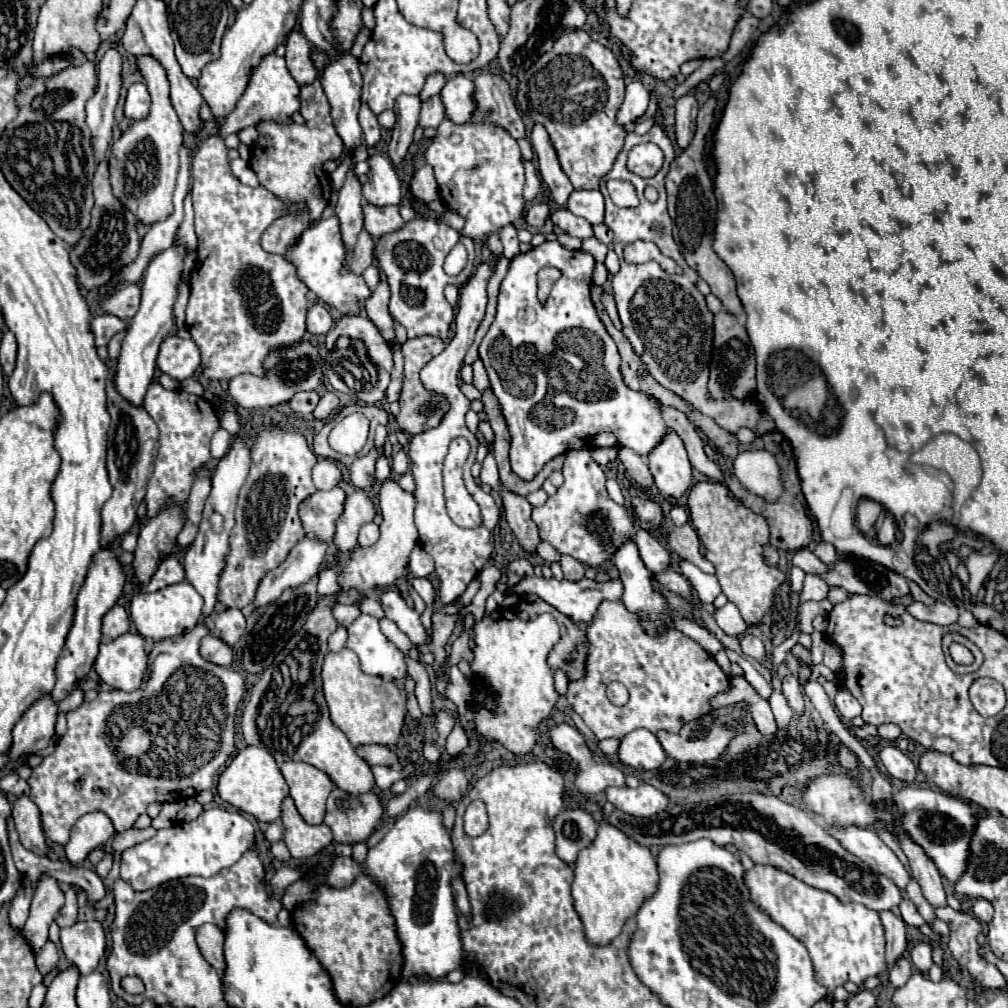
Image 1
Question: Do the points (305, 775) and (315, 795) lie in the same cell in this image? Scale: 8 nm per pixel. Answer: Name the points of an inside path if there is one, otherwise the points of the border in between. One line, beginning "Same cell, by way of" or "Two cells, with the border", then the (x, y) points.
Same cell, by way of (315, 784)

